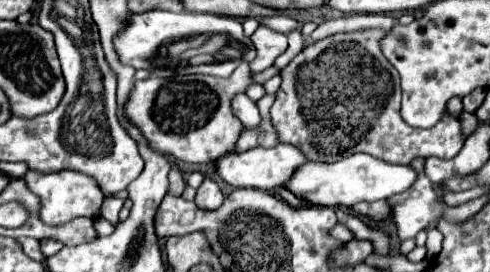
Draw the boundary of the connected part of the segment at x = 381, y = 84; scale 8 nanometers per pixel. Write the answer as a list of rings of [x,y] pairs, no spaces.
[[[365,29],[365,31],[353,31],[353,33],[339,33],[339,35],[331,35],[327,39],[321,39],[321,41],[315,41],[313,45],[307,45],[283,71],[281,71],[281,77],[283,77],[283,83],[281,83],[281,89],[277,91],[277,99],[271,107],[271,119],[273,119],[273,125],[279,133],[279,139],[281,143],[291,143],[295,147],[299,147],[309,161],[323,161],[323,163],[333,163],[333,161],[339,161],[343,157],[349,157],[353,153],[369,153],[373,157],[379,157],[387,163],[409,163],[413,161],[415,157],[429,157],[429,155],[435,155],[435,157],[441,157],[441,159],[453,159],[463,143],[465,143],[465,135],[461,131],[461,121],[459,117],[453,117],[449,111],[443,113],[441,121],[431,127],[431,129],[415,129],[411,125],[407,125],[399,113],[399,73],[397,69],[387,61],[387,57],[381,53],[381,47],[379,47],[379,41],[385,37],[385,31],[383,29]]]

